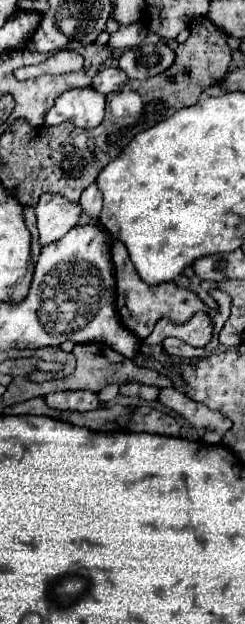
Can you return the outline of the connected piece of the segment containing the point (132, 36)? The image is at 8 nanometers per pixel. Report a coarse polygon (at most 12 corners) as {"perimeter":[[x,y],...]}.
{"perimeter":[[142,22],[120,26],[108,48],[126,50],[142,42]]}

